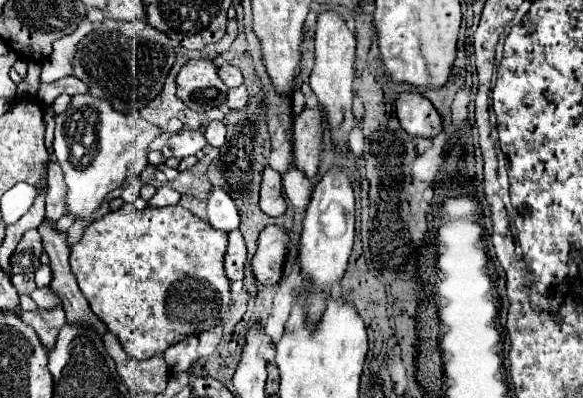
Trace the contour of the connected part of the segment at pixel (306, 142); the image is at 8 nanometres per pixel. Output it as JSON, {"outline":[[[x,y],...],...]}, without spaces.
{"outline":[[[322,107],[304,109],[294,117],[294,163],[306,177],[314,177],[322,153]]]}

